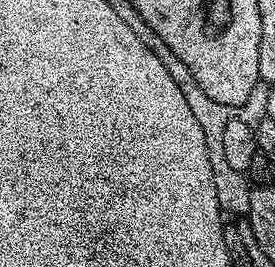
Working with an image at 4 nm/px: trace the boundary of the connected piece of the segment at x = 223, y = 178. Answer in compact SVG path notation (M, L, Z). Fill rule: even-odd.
M145 30L141 32L141 37L147 50L151 50L151 54L155 54L155 58L159 58L159 62L163 62L163 66L167 66L167 71L171 74L171 78L175 78L179 90L183 90L183 98L187 98L187 106L191 106L191 114L195 114L195 119L198 120L199 126L203 130L203 138L207 138L207 150L215 178L215 194L219 198L222 213L229 215L230 212L233 216L241 216L233 218L248 217L253 193L251 181L246 173L231 170L231 166L227 166L227 158L223 158L223 130L226 129L227 122L231 118L231 110L227 106L223 106L223 102L215 102L215 98L207 98L207 94L203 94L203 90L199 90L199 82L195 82L195 78L191 78L191 70L187 70L187 66L183 66L183 62L179 62L179 58L175 58L175 54L171 54L171 46L167 46L167 42L163 42L163 38L159 38L159 34Z

